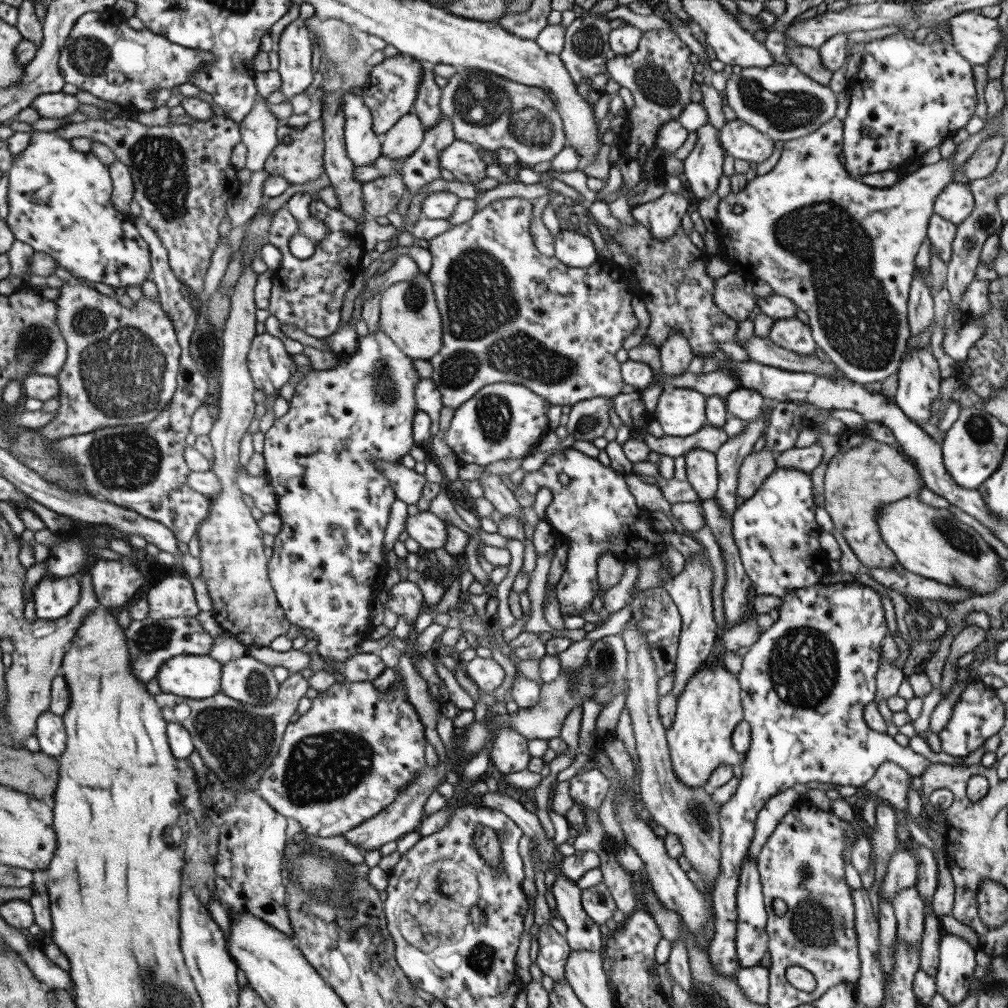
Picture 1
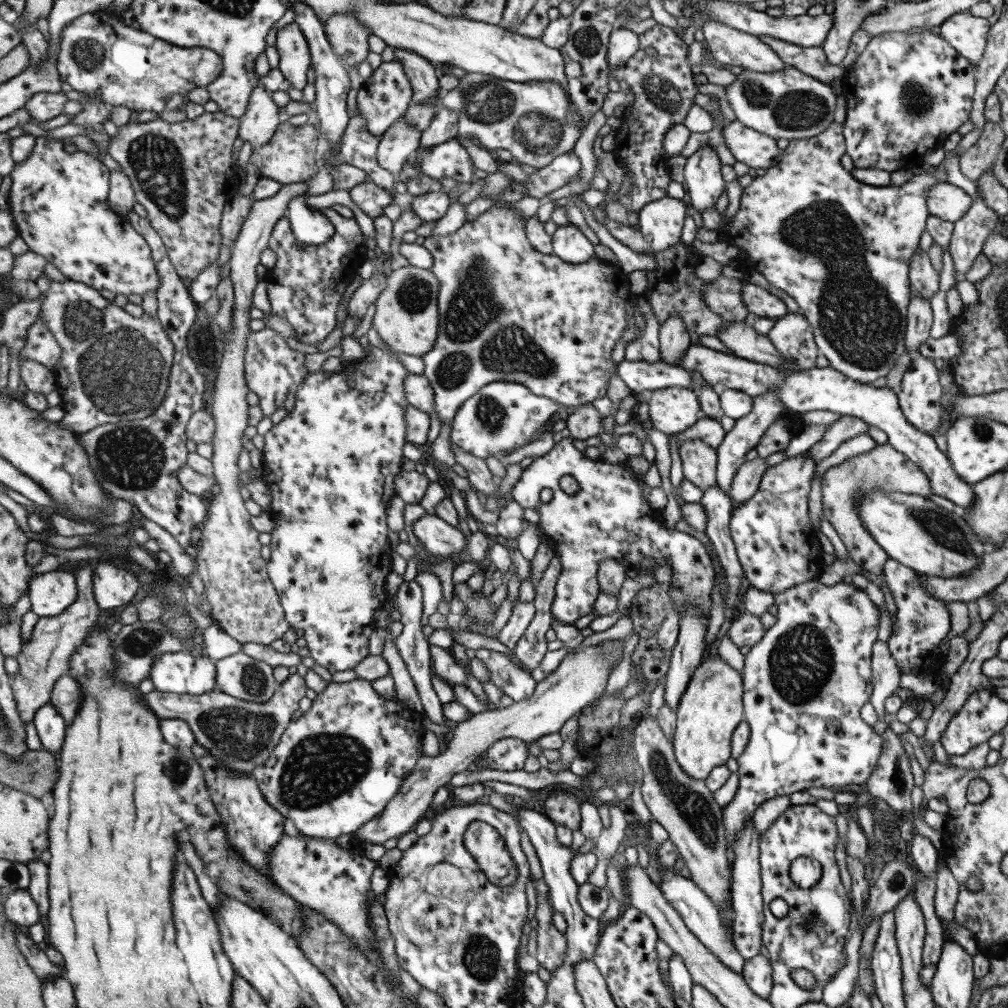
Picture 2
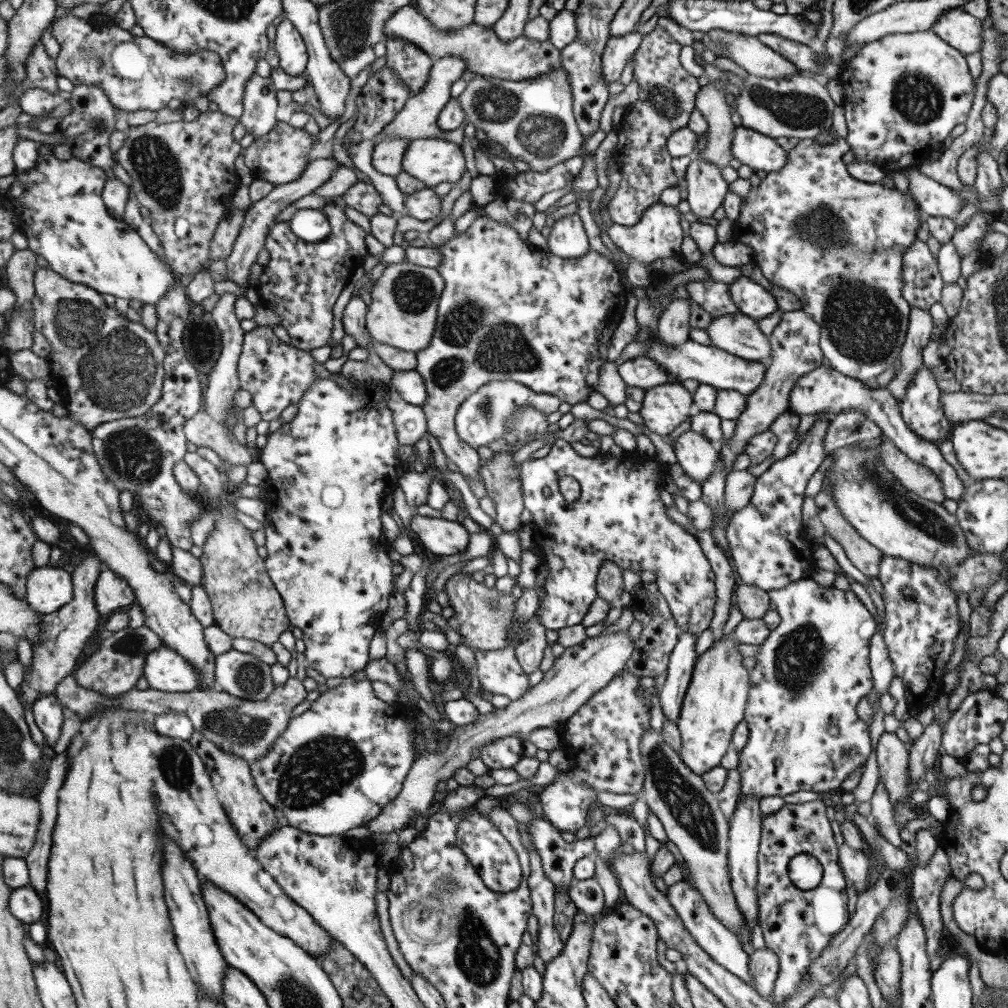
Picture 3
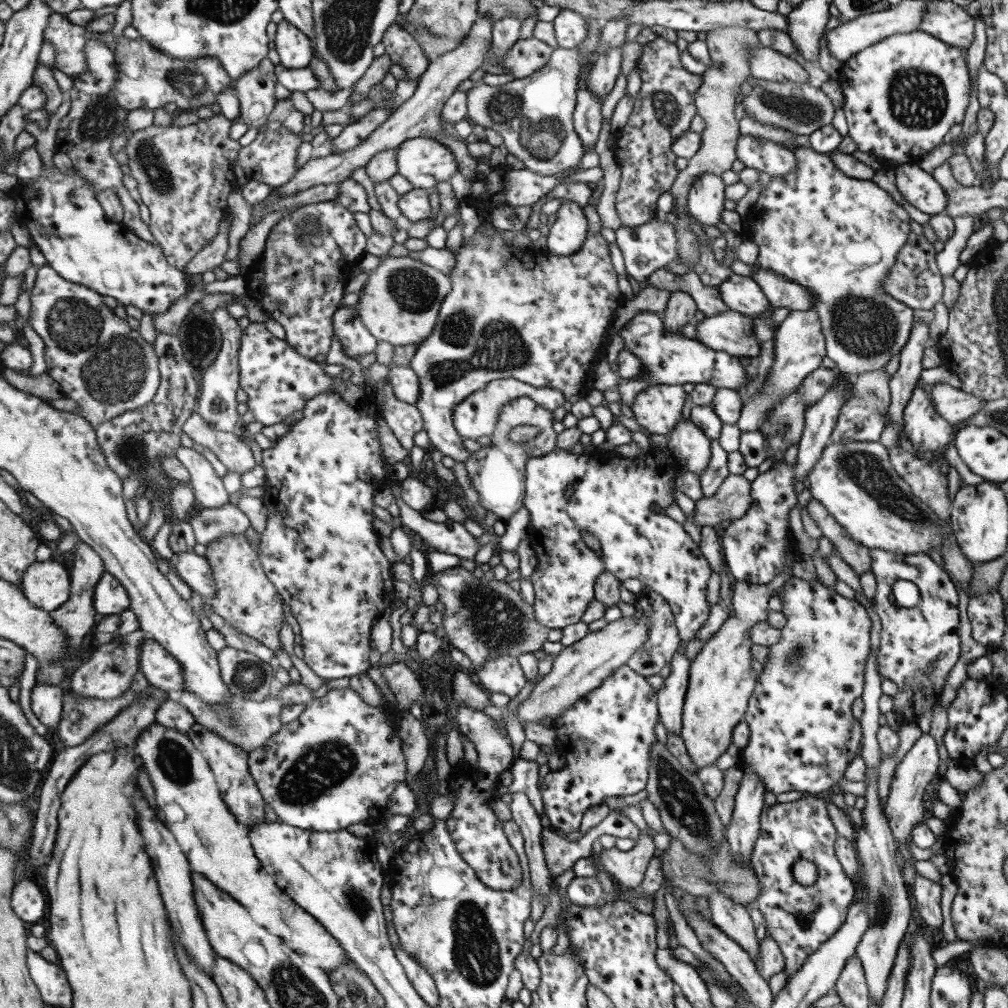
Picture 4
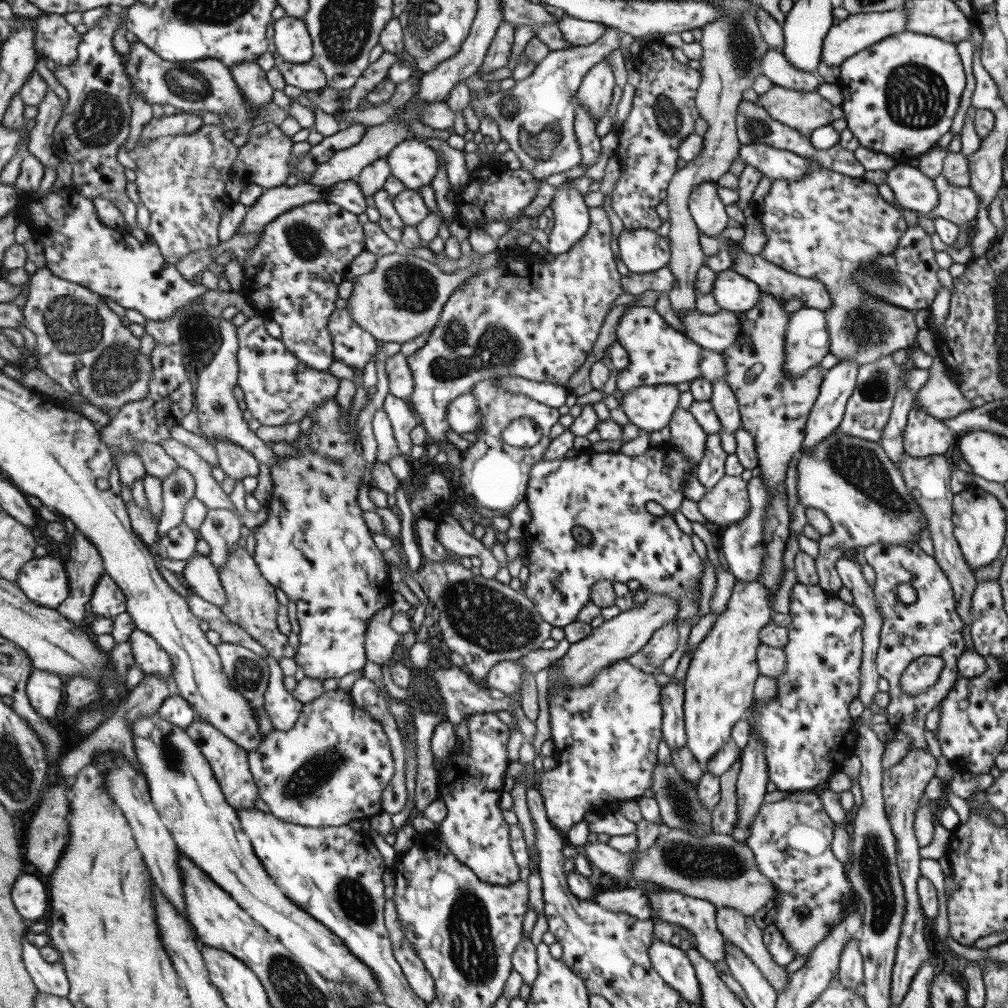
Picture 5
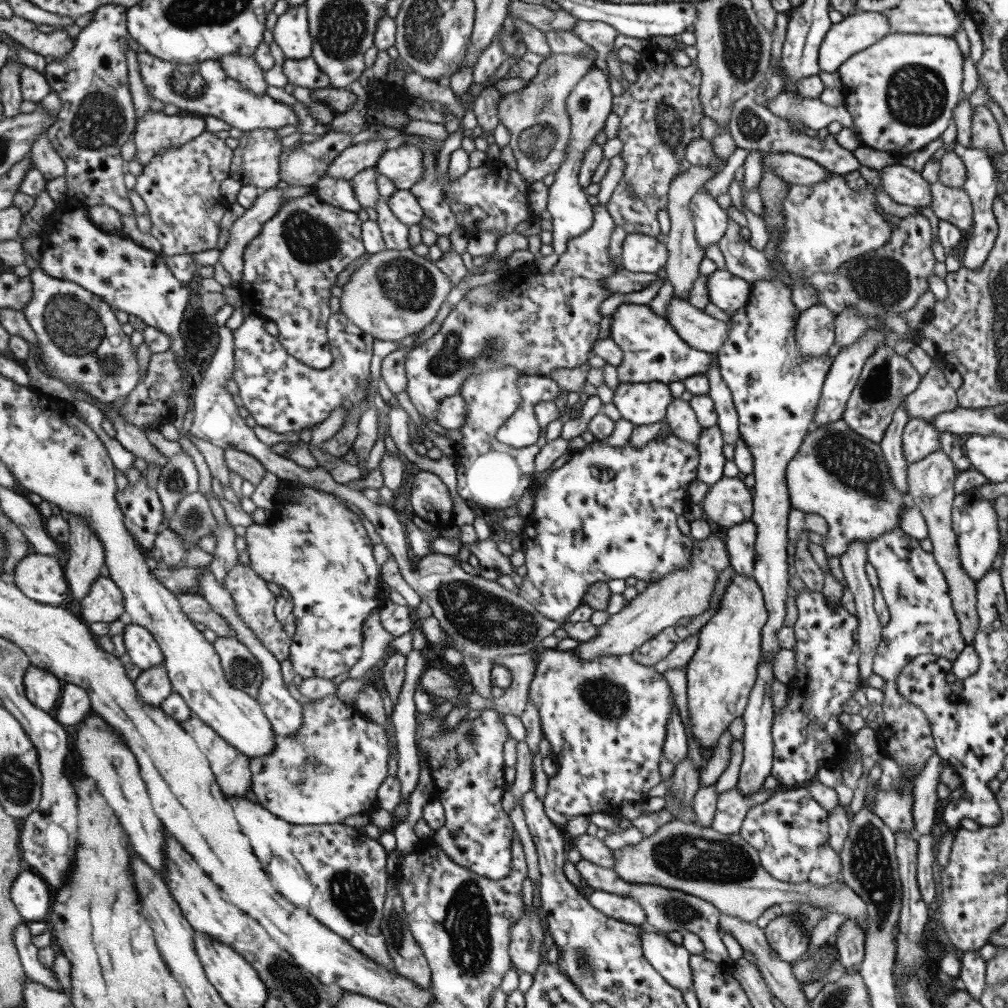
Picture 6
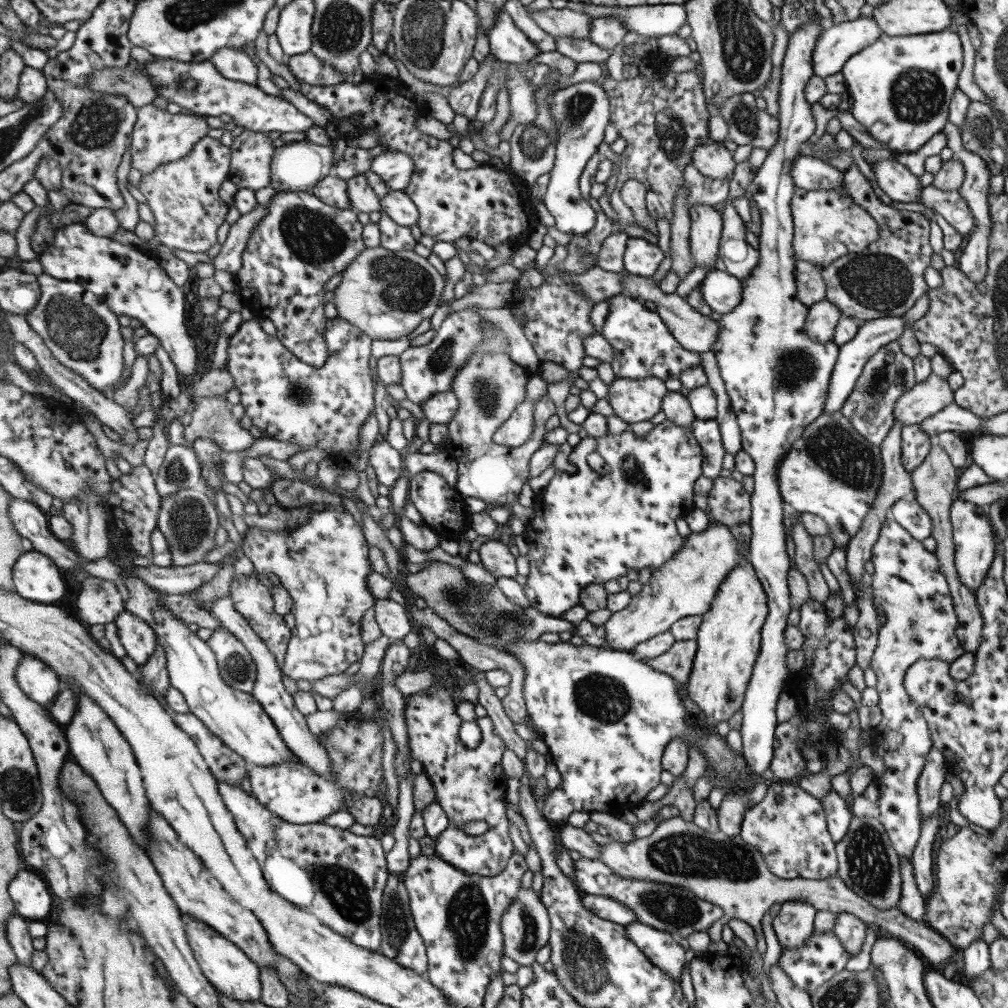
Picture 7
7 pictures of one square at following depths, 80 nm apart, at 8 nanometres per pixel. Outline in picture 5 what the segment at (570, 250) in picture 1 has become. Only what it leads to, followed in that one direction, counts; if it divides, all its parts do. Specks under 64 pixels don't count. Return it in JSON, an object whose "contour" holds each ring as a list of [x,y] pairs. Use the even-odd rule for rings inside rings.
{"contour":[[[563,177],[548,205],[553,213],[553,226],[546,250],[554,255],[569,250],[588,229],[588,207],[583,201],[583,195],[569,187],[569,182],[569,179]]]}

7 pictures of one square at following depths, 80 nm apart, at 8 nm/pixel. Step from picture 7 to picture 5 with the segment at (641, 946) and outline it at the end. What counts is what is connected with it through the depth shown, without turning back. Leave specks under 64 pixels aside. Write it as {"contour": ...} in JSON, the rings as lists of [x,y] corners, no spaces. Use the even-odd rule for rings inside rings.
{"contour":[[[658,939],[651,941],[648,952],[649,963],[655,973],[687,1003],[692,1002],[700,1006],[699,985],[685,952]]]}

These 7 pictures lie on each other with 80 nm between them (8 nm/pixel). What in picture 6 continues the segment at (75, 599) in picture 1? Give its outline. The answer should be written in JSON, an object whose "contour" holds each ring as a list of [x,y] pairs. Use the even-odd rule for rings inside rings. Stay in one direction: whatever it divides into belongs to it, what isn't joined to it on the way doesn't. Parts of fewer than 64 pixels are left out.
{"contour":[[[37,552],[29,553],[16,566],[11,580],[29,598],[53,606],[61,606],[72,592],[65,566],[57,557]]]}

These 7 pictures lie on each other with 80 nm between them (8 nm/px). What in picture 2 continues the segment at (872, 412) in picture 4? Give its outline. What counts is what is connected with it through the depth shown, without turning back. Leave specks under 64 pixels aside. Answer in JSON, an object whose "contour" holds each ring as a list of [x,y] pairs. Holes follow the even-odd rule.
{"contour":[[[842,415],[833,424],[827,426],[827,430],[823,432],[821,439],[807,450],[806,457],[813,459],[814,466],[816,466],[822,458],[829,456],[845,440],[859,436],[859,434],[867,434],[867,426],[860,419]]]}

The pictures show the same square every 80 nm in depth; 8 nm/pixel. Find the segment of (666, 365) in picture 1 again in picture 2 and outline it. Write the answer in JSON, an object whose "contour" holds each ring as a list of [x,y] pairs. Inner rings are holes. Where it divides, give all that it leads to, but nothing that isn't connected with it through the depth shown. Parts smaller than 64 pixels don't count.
{"contour":[[[673,313],[658,325],[658,342],[661,361],[667,366],[679,367],[685,350],[690,346],[689,333],[681,317]]]}

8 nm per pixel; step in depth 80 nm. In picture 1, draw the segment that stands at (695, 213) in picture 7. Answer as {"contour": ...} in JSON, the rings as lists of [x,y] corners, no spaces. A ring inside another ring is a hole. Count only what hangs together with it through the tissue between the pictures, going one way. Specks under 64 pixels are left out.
{"contour":[[[706,122],[695,133],[695,146],[682,160],[682,174],[689,182],[687,188],[693,192],[693,198],[699,201],[715,192],[725,152],[719,144],[718,130],[712,124]]]}

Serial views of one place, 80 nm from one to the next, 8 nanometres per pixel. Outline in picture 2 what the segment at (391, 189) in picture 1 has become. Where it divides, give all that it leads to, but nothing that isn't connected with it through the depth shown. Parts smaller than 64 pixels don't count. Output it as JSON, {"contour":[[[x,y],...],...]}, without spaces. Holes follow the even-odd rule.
{"contour":[[[369,180],[352,186],[348,194],[355,206],[369,218],[379,216],[383,212],[383,207],[393,202],[393,192],[386,192],[384,188]]]}

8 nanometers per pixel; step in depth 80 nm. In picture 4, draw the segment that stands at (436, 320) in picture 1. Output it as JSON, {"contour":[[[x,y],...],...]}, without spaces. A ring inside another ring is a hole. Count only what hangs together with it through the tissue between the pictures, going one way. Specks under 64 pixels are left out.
{"contour":[[[409,255],[385,257],[371,270],[355,308],[370,335],[391,346],[413,346],[425,341],[433,330],[443,298],[450,291],[450,278]]]}

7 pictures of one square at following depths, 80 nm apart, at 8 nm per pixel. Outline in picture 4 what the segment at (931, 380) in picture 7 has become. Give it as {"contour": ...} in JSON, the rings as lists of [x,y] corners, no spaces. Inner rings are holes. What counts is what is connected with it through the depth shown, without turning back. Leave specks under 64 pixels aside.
{"contour":[[[949,384],[931,385],[929,399],[933,403],[935,413],[951,426],[955,426],[961,420],[971,418],[975,412],[981,410],[981,406],[985,406],[985,401],[981,401],[971,394],[963,393]]]}

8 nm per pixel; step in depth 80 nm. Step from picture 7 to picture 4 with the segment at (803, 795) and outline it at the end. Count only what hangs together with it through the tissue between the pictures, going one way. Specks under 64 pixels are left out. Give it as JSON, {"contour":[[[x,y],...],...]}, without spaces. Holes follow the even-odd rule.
{"contour":[[[812,795],[767,806],[759,815],[759,836],[750,858],[759,884],[759,895],[753,906],[765,920],[765,935],[781,949],[786,980],[841,926],[854,900],[853,881],[843,873],[834,854],[836,836],[825,803]],[[797,859],[805,859],[815,865],[817,878],[811,886],[801,886],[793,880],[791,869]]]}

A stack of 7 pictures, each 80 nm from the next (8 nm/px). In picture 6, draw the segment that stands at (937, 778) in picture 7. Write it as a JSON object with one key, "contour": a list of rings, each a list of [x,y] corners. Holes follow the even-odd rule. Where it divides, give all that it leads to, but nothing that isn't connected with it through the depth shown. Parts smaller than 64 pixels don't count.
{"contour":[[[934,752],[924,762],[923,768],[912,782],[911,820],[913,820],[915,836],[927,836],[932,832],[938,799],[935,795],[935,786],[937,786],[937,782],[940,782],[941,769],[941,758]]]}

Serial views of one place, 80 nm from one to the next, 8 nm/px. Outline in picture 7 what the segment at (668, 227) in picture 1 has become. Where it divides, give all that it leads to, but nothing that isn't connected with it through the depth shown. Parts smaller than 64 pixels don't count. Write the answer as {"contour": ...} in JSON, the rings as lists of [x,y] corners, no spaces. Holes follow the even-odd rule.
{"contour":[[[628,237],[622,263],[628,274],[651,277],[655,274],[659,262],[663,260],[663,251],[641,237]]]}

